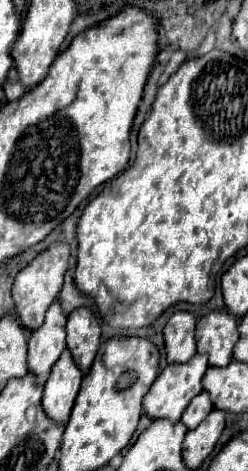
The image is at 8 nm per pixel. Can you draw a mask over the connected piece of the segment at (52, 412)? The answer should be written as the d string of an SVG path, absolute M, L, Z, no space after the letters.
M65 348L55 366L51 368L43 390L43 408L49 418L57 422L67 422L75 396L79 392L81 378L83 372L73 364L73 356L69 348Z

